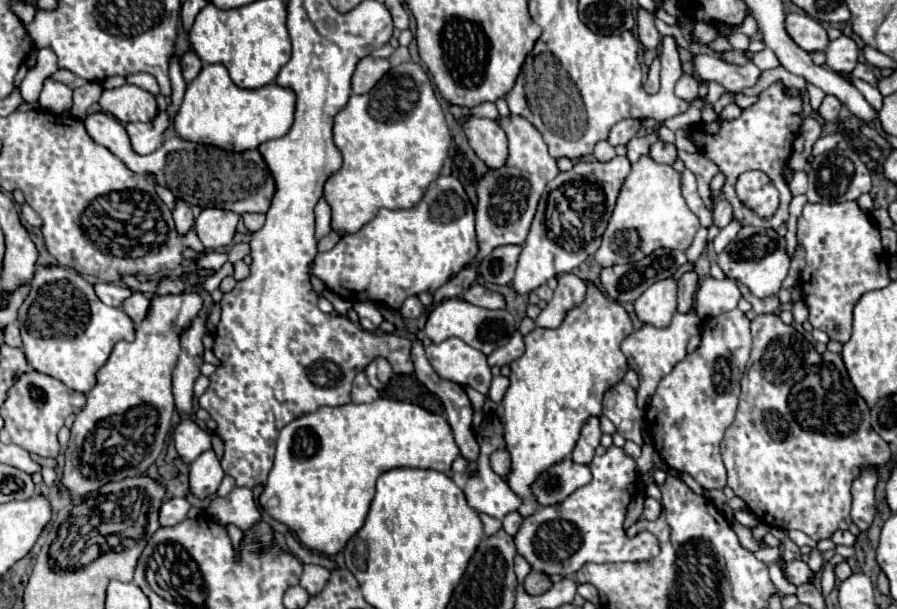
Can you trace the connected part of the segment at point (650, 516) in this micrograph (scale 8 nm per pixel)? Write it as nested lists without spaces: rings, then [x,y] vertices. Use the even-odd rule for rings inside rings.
[[[645,498],[645,508],[643,508],[643,518],[645,520],[655,520],[661,514],[661,504],[653,498]]]

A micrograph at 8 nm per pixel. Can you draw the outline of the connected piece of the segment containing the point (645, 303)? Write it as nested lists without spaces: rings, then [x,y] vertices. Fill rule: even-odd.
[[[667,278],[649,286],[637,300],[637,318],[645,324],[665,328],[677,310],[677,280]]]

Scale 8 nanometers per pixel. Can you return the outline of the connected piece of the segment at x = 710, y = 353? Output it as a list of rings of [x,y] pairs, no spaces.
[[[731,310],[705,320],[701,326],[699,348],[661,380],[649,408],[645,410],[647,426],[653,434],[653,444],[659,456],[669,464],[669,468],[691,474],[703,490],[723,488],[727,484],[719,444],[727,426],[735,418],[739,380],[743,378],[735,348],[749,340],[749,320],[741,310]]]

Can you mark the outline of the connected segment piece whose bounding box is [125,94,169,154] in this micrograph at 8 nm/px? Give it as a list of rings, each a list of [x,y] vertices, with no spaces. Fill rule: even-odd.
[[[161,94],[157,96],[157,106],[159,106],[159,116],[153,122],[149,122],[149,124],[131,122],[131,124],[125,126],[129,140],[131,140],[131,148],[137,154],[151,154],[163,144],[165,130],[169,126],[169,118],[167,118],[167,112],[165,112],[167,100]]]

